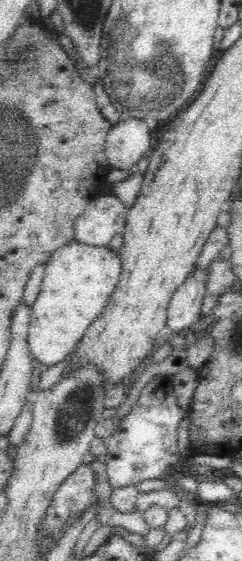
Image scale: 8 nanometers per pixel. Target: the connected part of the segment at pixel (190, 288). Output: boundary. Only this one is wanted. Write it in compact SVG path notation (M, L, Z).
M207 268L193 269L177 288L167 308L166 333L180 333L199 319L205 298Z

